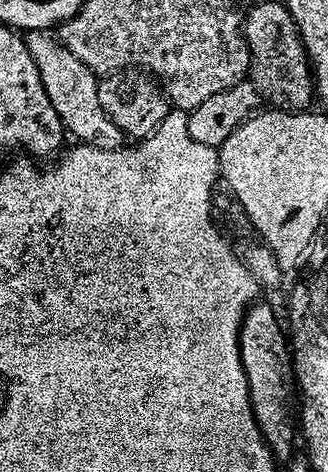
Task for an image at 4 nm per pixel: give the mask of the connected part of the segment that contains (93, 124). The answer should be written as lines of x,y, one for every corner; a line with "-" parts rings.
32,30
27,33
26,43
30,50
30,58
34,58
34,66
38,66
38,74
42,78
42,86
46,90
46,98
50,98
50,106
58,110
58,118
65,129
72,132
82,144
93,144
106,150
123,148
126,144
124,131
102,110
102,102
98,102
98,76
91,72
78,57
60,43
55,35
44,30

